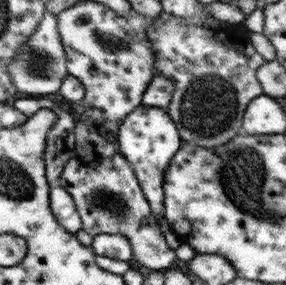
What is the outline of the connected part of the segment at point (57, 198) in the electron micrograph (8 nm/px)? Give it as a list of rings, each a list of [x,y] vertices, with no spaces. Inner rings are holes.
[[[61,185],[50,187],[50,204],[57,223],[63,229],[73,234],[82,230],[82,217],[78,213],[77,205],[70,193]]]

